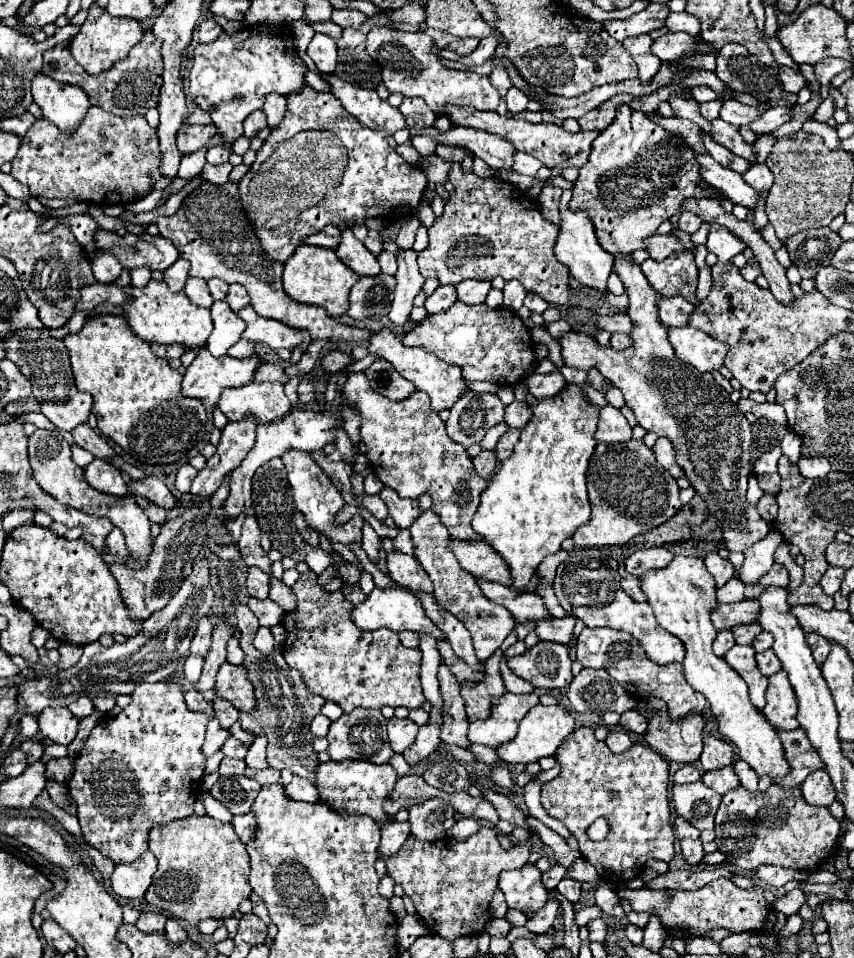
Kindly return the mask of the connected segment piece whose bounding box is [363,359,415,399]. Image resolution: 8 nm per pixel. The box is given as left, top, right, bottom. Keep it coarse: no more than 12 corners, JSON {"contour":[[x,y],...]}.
{"contour":[[377,359],[365,371],[375,391],[405,399],[413,383],[387,361]]}

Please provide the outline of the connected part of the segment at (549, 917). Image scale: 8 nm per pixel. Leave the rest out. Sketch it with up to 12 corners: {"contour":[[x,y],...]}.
{"contour":[[557,893],[531,919],[531,933],[551,931],[559,911]]}

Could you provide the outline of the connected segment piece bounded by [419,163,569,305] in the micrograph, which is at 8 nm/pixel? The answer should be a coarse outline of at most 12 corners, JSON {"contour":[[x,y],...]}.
{"contour":[[463,173],[419,271],[501,275],[563,305],[559,227],[525,191]]}

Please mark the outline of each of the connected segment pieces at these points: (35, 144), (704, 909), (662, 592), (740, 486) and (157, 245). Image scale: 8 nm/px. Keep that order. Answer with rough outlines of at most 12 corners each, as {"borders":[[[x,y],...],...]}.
{"borders":[[[145,115],[39,117],[11,175],[33,197],[129,205],[161,175]],[[717,879],[695,891],[631,891],[635,911],[667,929],[735,933],[761,929],[769,905],[761,887]],[[677,555],[639,583],[683,641],[685,679],[757,775],[785,775],[775,729],[713,653],[715,583]],[[631,255],[631,347],[559,339],[597,367],[721,523],[727,549],[771,529],[745,503],[751,425],[711,373],[675,355]],[[97,229],[99,253],[111,253],[133,271],[165,271],[179,259],[161,235]]]}

